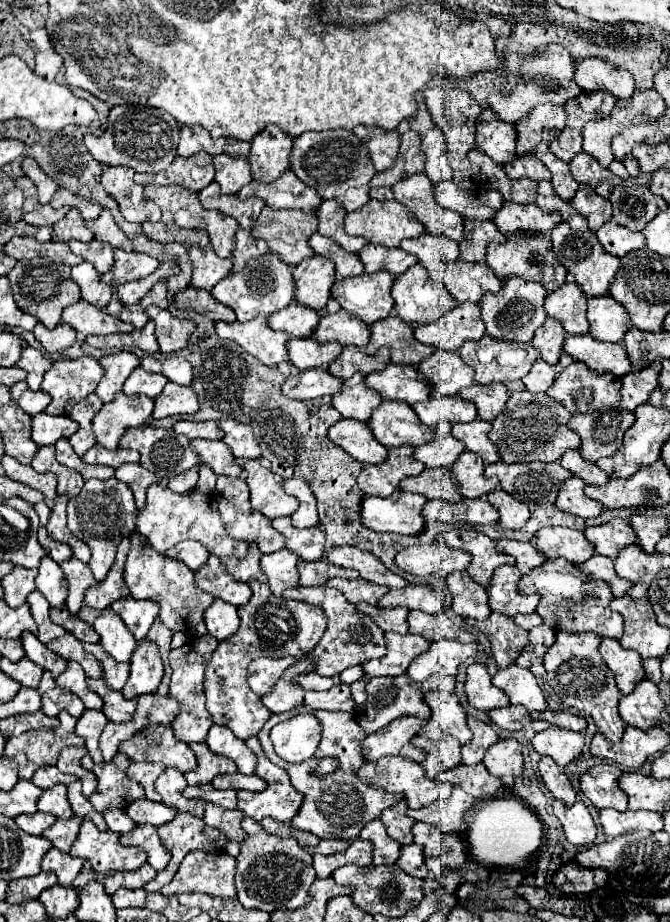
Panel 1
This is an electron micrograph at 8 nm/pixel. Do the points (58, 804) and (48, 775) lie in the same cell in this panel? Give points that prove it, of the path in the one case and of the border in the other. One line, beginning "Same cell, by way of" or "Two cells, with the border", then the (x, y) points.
Two cells, with the border (44, 791), (47, 788), (54, 786), (55, 784), (64, 784), (66, 787), (68, 787)

